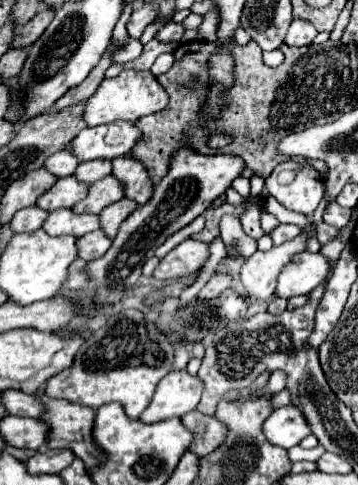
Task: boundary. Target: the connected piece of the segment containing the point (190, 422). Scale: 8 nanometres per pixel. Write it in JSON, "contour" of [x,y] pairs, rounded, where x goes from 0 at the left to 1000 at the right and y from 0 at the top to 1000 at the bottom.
{"contour":[[[550,845],[517,854],[506,866],[534,891],[545,891],[545,907],[528,928],[556,940],[584,940],[584,932],[617,924],[617,907],[628,907],[628,899],[640,895],[640,882],[628,882],[617,866],[606,866],[601,858],[573,858]]]}

